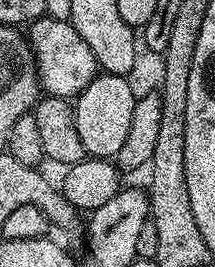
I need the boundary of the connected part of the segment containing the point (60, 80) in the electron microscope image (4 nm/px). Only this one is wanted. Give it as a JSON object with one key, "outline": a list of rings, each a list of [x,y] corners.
{"outline":[[[42,17],[36,19],[28,28],[27,38],[32,44],[36,59],[37,76],[45,95],[54,95],[60,99],[76,100],[87,89],[87,85],[99,74],[97,59],[87,49],[87,41],[79,37],[73,24],[63,19]]]}

